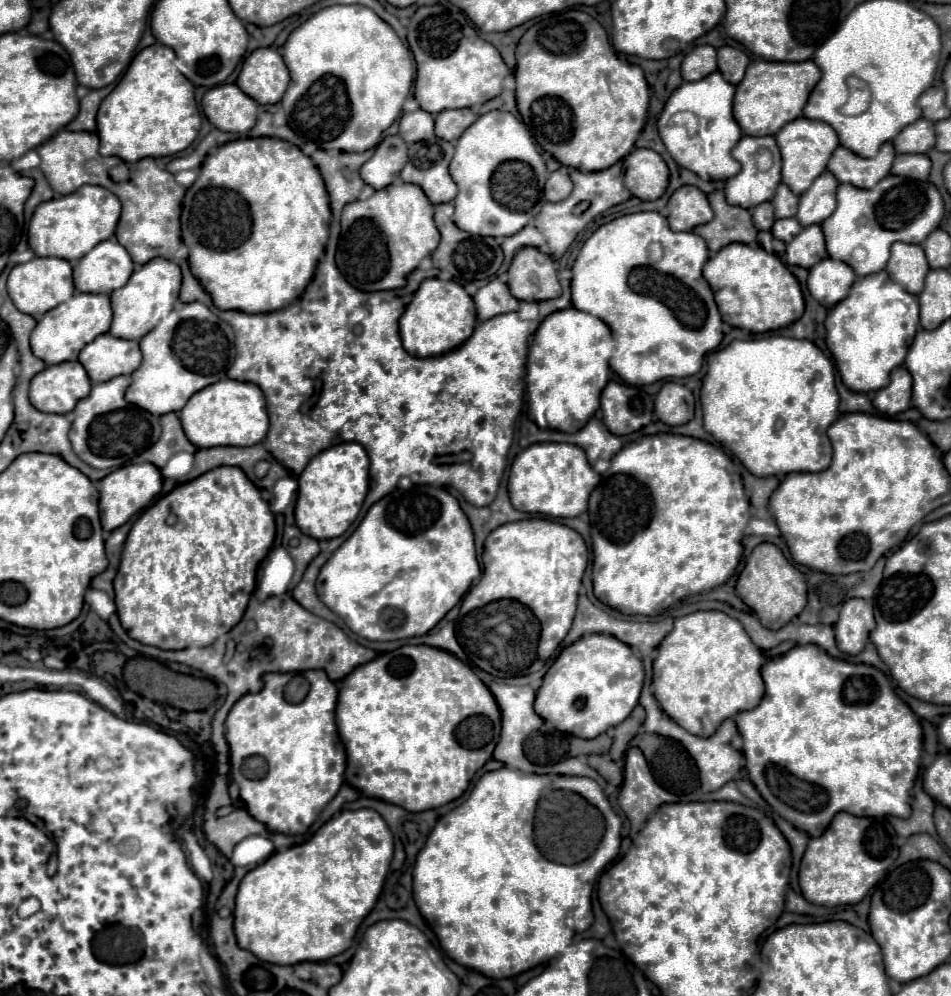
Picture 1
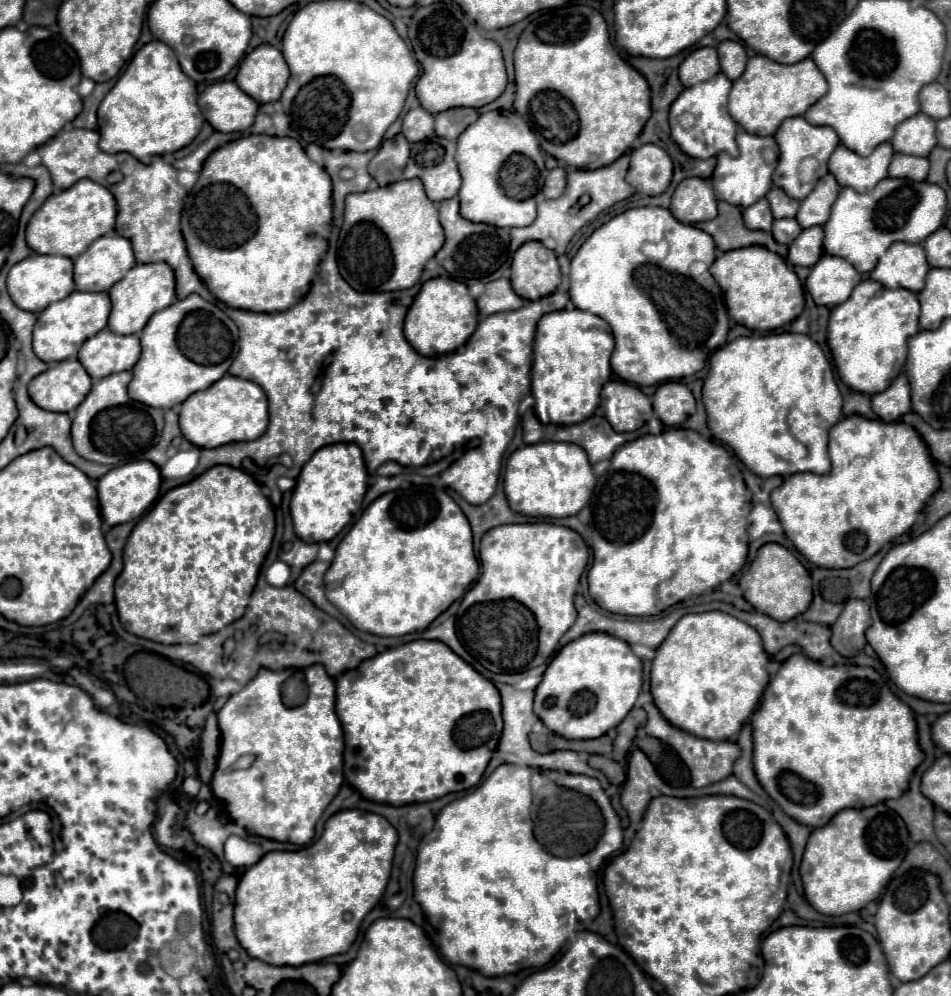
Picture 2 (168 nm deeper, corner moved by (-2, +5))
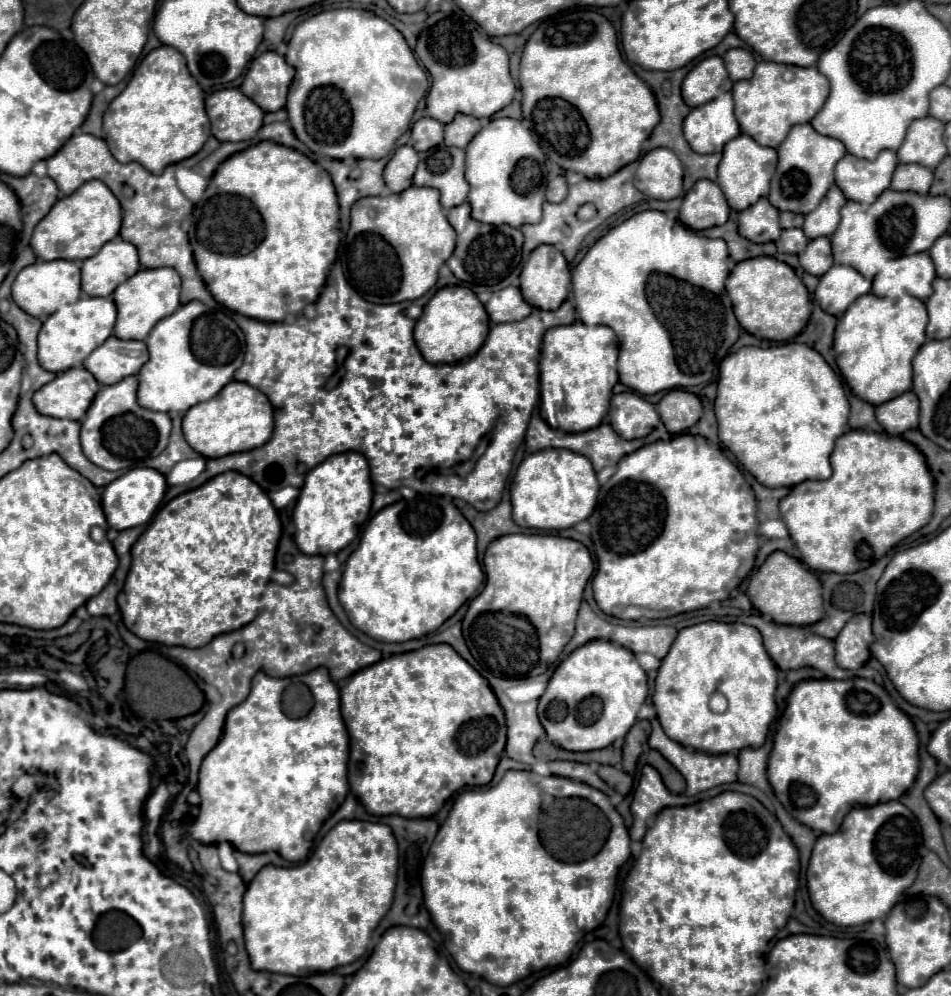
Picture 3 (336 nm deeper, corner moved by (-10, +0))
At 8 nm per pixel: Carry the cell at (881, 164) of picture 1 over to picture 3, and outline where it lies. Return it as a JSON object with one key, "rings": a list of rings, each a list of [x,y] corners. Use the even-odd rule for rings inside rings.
{"rings":[[[881,151],[875,161],[845,155],[835,167],[835,183],[851,201],[873,203],[889,185],[897,167],[895,151]]]}

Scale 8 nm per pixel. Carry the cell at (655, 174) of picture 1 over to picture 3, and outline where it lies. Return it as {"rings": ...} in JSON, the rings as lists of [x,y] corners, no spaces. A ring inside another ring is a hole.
{"rings":[[[653,149],[643,155],[635,187],[653,199],[675,199],[683,191],[683,165],[671,149]]]}

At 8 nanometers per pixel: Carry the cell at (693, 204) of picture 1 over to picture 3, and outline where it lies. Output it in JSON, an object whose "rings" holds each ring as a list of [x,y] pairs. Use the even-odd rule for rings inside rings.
{"rings":[[[709,179],[697,181],[683,197],[679,219],[693,231],[723,225],[729,217],[729,205],[717,183]]]}

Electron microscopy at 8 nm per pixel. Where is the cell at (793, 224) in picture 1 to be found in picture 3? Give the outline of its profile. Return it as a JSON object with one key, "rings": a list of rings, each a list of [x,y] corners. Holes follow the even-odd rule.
{"rings":[[[783,229],[781,231],[781,237],[777,239],[777,249],[781,253],[803,253],[805,247],[807,247],[809,239],[803,235],[801,229]]]}

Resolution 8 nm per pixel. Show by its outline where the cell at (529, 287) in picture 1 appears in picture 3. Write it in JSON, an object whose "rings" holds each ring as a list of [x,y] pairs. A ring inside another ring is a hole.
{"rings":[[[539,245],[529,255],[519,279],[523,299],[539,309],[557,309],[571,285],[569,265],[553,245]]]}

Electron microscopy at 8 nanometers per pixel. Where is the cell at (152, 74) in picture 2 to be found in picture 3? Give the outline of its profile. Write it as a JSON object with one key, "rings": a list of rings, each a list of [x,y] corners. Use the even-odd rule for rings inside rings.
{"rings":[[[161,45],[139,63],[123,93],[105,111],[103,133],[119,163],[137,161],[153,175],[159,175],[171,163],[195,155],[203,147],[211,135],[205,93],[191,79],[187,63],[175,47]]]}

